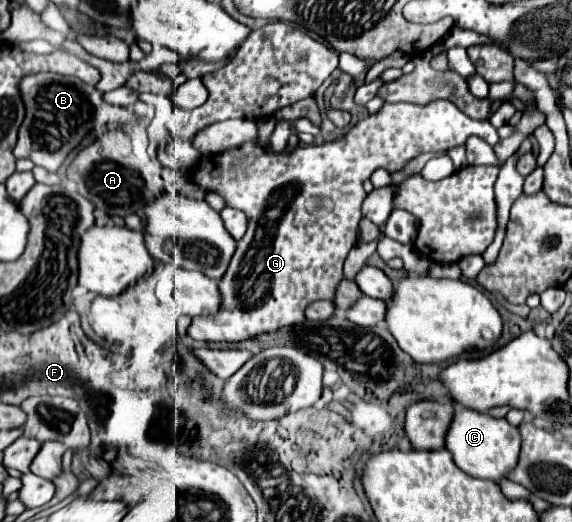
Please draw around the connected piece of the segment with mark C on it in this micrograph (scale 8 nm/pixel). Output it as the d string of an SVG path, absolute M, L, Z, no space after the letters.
M455 410L449 430L445 434L445 448L453 454L455 466L463 472L485 478L485 480L501 480L515 464L521 450L521 436L515 426L511 426L505 418L493 418L489 414L481 414L475 410Z

